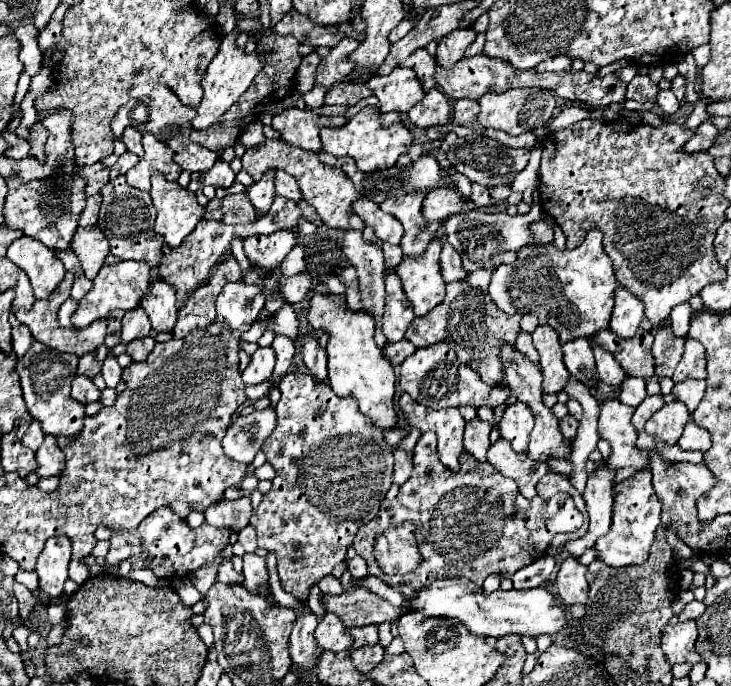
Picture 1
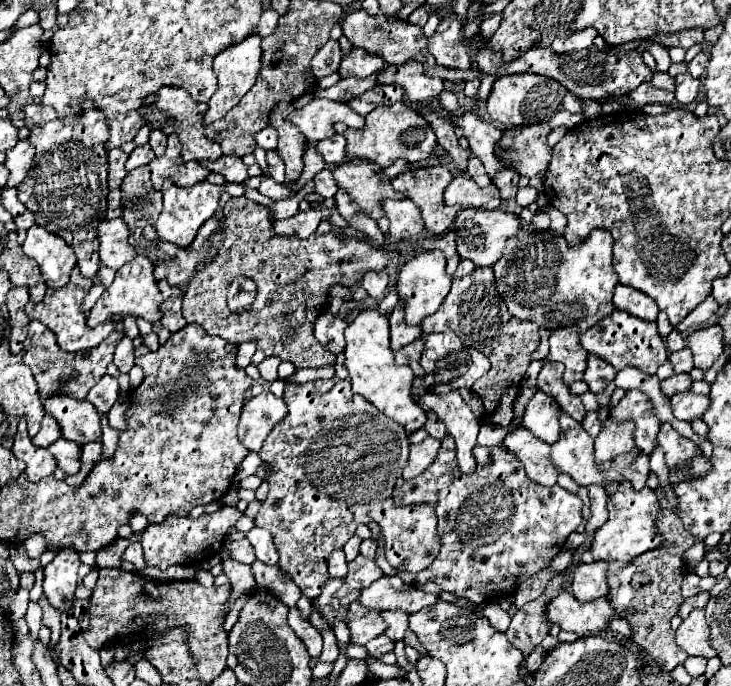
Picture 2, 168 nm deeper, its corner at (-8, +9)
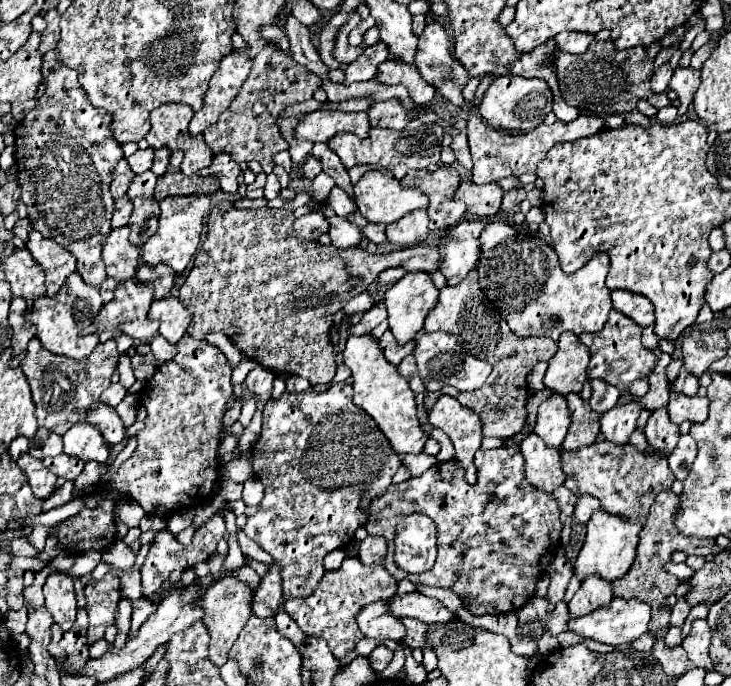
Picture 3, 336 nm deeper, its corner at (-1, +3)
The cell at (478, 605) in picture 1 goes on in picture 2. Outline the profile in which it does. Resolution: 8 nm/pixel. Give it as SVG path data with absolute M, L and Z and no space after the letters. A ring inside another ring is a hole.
M562 591L546 605L546 617L550 623L560 625L560 629L564 631L590 635L598 629L606 629L608 621L618 615L608 605L606 597L582 603L576 601L576 597L572 597L570 591Z

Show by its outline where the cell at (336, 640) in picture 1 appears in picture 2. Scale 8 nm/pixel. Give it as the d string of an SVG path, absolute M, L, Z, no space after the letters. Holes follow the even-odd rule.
M354 601L352 607L348 607L346 625L350 629L350 639L356 645L366 645L374 637L382 635L386 629L380 613L362 607L358 601Z

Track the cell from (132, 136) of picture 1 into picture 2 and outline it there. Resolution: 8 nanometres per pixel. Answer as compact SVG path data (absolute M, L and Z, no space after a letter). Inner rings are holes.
M152 129L150 131L150 141L148 145L152 147L152 151L156 155L162 155L164 153L164 147L166 147L166 135L160 131L160 129Z

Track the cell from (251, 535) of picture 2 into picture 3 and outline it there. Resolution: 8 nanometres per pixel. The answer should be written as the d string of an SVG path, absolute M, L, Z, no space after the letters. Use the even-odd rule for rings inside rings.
M271 565L271 571L261 577L261 585L255 593L253 613L257 617L275 617L283 603L283 587L281 587L281 573L277 565Z

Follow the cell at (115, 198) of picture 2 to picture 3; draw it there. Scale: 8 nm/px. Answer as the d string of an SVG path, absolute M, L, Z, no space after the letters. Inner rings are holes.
M121 197L115 201L115 211L113 211L113 219L111 219L111 225L113 227L123 227L129 223L129 217L131 217L131 211L133 211L133 203L129 203L129 197Z

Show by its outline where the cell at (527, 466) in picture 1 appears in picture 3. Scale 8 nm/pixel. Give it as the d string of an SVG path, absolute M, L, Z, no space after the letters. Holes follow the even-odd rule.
M531 433L527 439L523 439L521 453L525 459L527 481L533 483L535 489L553 493L557 487L561 487L565 483L559 449L547 447L541 437Z

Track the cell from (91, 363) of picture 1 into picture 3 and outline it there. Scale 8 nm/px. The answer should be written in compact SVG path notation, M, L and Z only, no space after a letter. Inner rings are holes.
M39 339L29 341L27 355L21 361L21 369L27 375L27 381L31 385L33 403L35 403L35 417L39 421L39 427L45 427L57 435L65 435L65 431L87 419L89 407L99 401L99 395L111 385L111 375L117 367L119 351L113 339L107 343L99 343L93 353L85 359L69 359L61 355L53 355L47 349L43 349Z

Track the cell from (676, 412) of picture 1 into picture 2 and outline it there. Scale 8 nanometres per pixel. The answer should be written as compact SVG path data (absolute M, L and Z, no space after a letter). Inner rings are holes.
M676 393L672 399L672 413L680 421L694 421L704 415L704 411L710 407L708 395L696 395L696 393Z

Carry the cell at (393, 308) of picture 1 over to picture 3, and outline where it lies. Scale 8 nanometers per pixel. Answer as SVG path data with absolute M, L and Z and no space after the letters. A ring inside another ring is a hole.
M387 331L387 333L379 339L379 347L381 347L381 351L383 351L383 355L387 357L387 361L389 361L389 363L399 365L399 363L403 361L403 357L407 357L407 355L411 355L411 353L413 353L415 343L413 343L413 341L409 341L405 347L399 347L399 345L397 345L397 341L395 341L395 337L393 337L393 333L391 333L391 331Z

